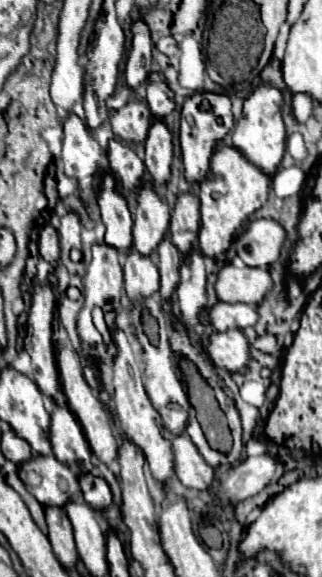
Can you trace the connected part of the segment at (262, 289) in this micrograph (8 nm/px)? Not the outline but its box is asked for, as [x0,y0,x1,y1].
[216,265,274,305]

